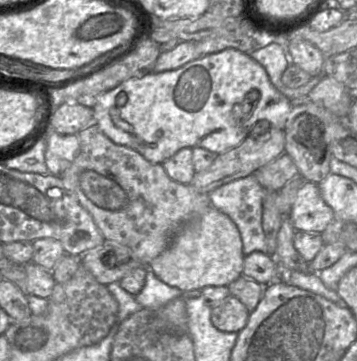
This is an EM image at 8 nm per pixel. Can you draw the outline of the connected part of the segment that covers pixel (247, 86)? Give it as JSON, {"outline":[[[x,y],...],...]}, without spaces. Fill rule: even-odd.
{"outline":[[[227,48],[197,58],[178,69],[129,78],[115,88],[99,94],[92,109],[94,122],[111,141],[134,149],[152,163],[162,164],[185,147],[199,147],[216,155],[222,154],[239,145],[260,120],[267,120],[272,127],[284,131],[292,102],[274,87],[266,70],[249,54]],[[252,90],[259,93],[253,107],[251,100],[247,99]],[[238,105],[239,109],[233,115],[232,110]]]}

